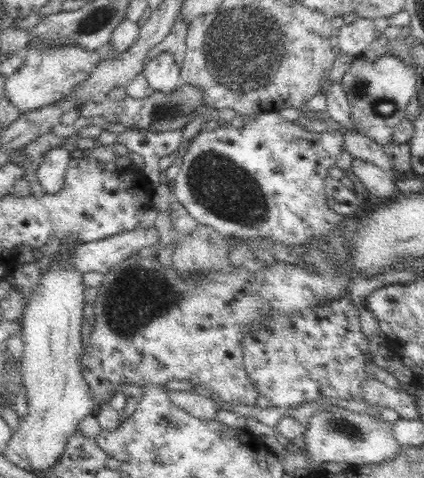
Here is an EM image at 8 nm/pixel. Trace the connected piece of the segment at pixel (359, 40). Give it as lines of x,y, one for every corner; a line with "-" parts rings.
358,17
354,22
343,24
337,29
340,51
354,57
363,53
379,34
373,22
374,20

